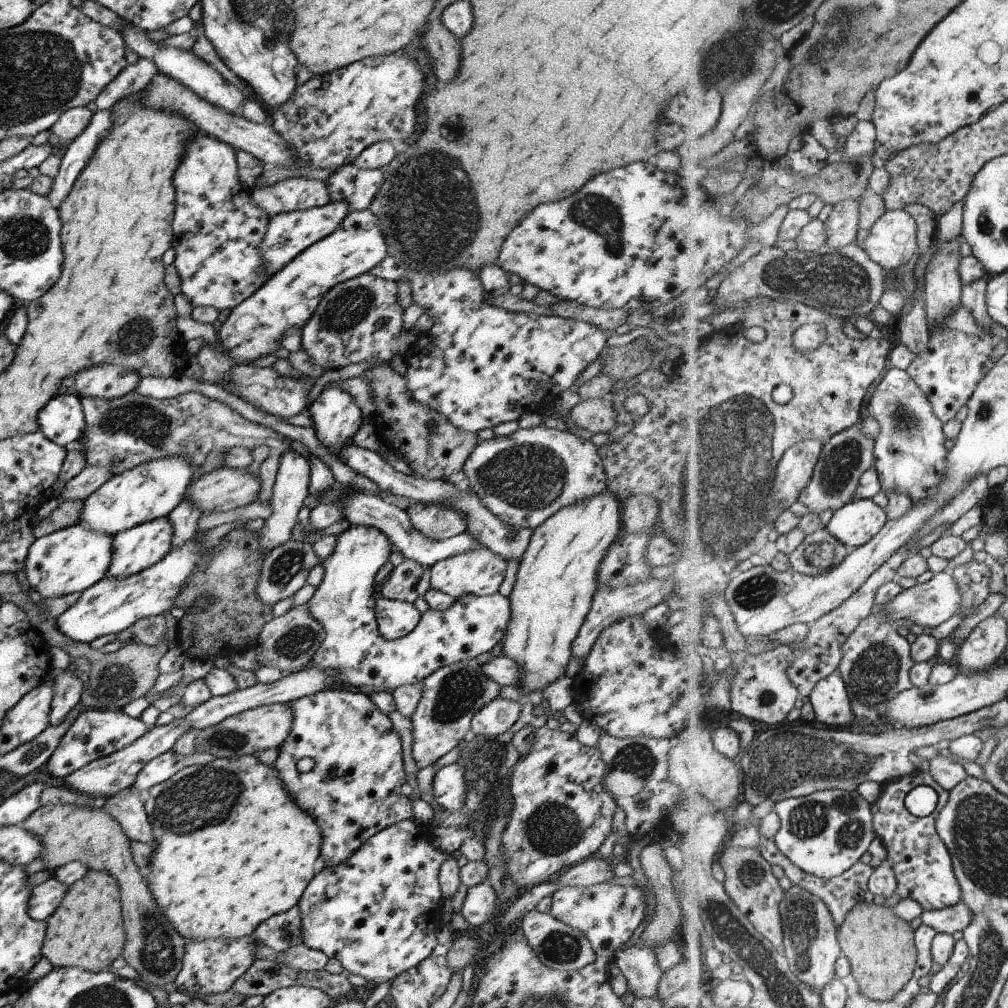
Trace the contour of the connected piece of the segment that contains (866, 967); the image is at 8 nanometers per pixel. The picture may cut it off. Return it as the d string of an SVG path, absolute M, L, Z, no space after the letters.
M868 900L850 910L838 930L843 954L850 960L853 976L865 993L874 1001L891 1000L912 979L918 966L916 931L897 917L891 907Z

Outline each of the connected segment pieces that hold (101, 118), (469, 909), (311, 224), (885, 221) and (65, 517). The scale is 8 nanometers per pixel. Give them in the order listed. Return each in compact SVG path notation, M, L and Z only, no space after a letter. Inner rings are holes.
M111 109L95 111L89 124L64 148L58 174L52 179L53 186L45 195L52 204L59 204L69 192L78 172L87 164L95 147L111 131L113 119Z
M485 880L468 888L458 914L463 916L470 927L494 923L496 921L495 914L500 915L500 913L497 908L497 896L495 896L491 884Z
M341 201L327 203L322 207L313 207L304 211L291 211L279 213L268 218L266 229L259 243L260 264L267 277L273 276L281 270L292 258L303 252L310 244L321 240L324 236L331 234L339 226L348 210L345 203Z
M907 209L888 210L875 223L863 248L885 270L909 262L917 248L917 220Z
M63 501L59 502L57 508L38 523L33 523L32 535L35 538L40 538L43 535L51 534L53 531L58 531L74 524L79 520L82 501Z

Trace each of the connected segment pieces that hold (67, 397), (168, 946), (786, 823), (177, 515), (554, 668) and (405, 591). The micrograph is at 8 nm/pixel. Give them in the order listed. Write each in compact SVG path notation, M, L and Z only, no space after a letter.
M70 390L60 391L39 410L36 421L43 436L59 446L79 440L84 429L79 396Z
M99 802L91 809L84 809L70 804L40 805L17 826L36 836L40 844L45 846L40 848L40 853L38 854L38 857L45 862L43 870L51 873L61 865L77 861L87 868L96 871L103 869L111 873L111 876L118 884L120 894L120 913L124 926L124 943L120 954L123 960L137 972L140 980L147 984L153 984L153 986L163 989L165 984L176 982L179 968L181 968L185 940L175 932L175 929L161 914L144 878L139 874L138 868L132 861L128 838L124 835L119 824L116 823L116 820L113 820L102 809Z
M817 791L806 797L779 801L774 808L782 820L777 846L805 872L830 879L847 872L868 852L877 832L872 805L855 791Z
M183 498L166 516L172 528L170 550L180 547L196 534L196 522L201 515L199 509L196 509L195 506Z
M606 488L600 495L582 503L561 507L534 528L529 537L527 546L518 560L515 580L508 596L510 617L497 648L498 653L510 658L520 668L520 686L515 686L522 694L520 702L527 699L526 695L529 692L542 691L565 672L565 666L571 657L570 644L589 612L592 596L596 591L599 561L619 532L621 518L617 504L618 499Z
M405 559L393 567L381 586L377 587L378 595L386 599L413 603L419 597L416 584L422 575L423 567L414 560Z

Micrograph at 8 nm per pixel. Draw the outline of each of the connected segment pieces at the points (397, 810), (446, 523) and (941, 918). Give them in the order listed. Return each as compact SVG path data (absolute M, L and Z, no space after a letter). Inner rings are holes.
M335 686L323 689L288 703L292 719L289 736L277 752L274 768L279 774L289 798L303 812L308 813L320 831L320 866L337 866L365 840L401 820L412 819L410 800L402 797L400 787L405 779L400 738L386 714L383 714L361 690ZM301 758L311 758L313 768L301 774L296 764Z
M414 503L409 506L406 513L414 530L434 541L457 536L465 530L464 517L457 511L441 505Z
M962 900L944 909L923 910L920 918L923 923L931 925L938 933L955 934L959 930L964 932L971 924L973 911Z

